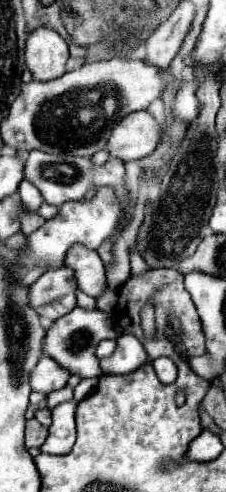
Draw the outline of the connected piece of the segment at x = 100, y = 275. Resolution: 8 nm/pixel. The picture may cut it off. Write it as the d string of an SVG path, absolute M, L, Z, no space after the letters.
M75 245L67 253L65 265L75 271L79 289L83 293L87 293L89 297L97 299L105 291L105 285L107 285L105 265L103 265L101 257L97 255L97 251L87 249L83 245Z

